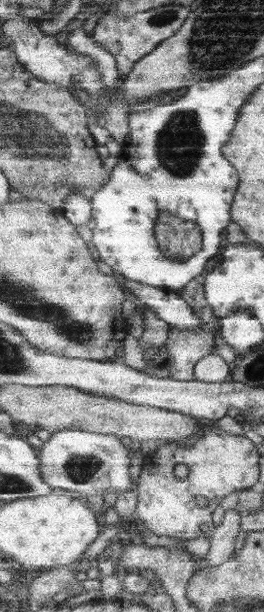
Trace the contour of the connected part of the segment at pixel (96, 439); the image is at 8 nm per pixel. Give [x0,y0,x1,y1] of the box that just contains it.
[39,429,134,496]

